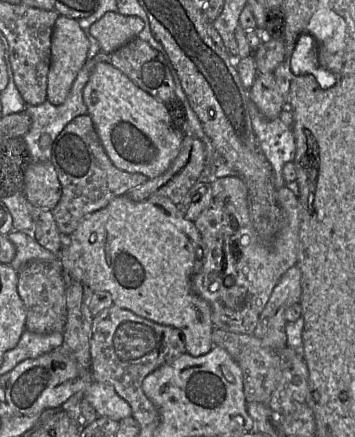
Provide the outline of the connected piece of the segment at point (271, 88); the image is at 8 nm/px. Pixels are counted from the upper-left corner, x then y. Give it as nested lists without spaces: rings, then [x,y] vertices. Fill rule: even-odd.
[[[274,73],[257,75],[250,89],[250,99],[267,119],[279,118],[287,104],[278,90]]]

